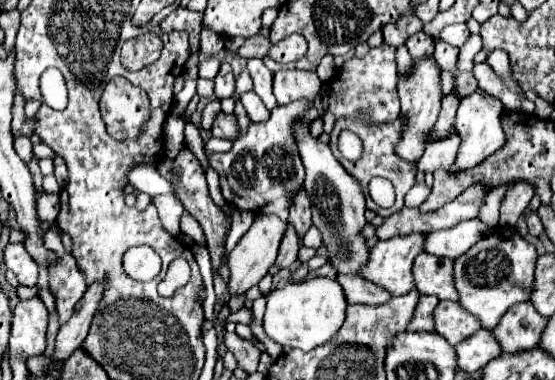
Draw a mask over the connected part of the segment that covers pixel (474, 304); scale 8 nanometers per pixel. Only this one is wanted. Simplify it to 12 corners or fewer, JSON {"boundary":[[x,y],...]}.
{"boundary":[[516,228],[456,258],[460,304],[494,328],[530,300],[536,248]]}

